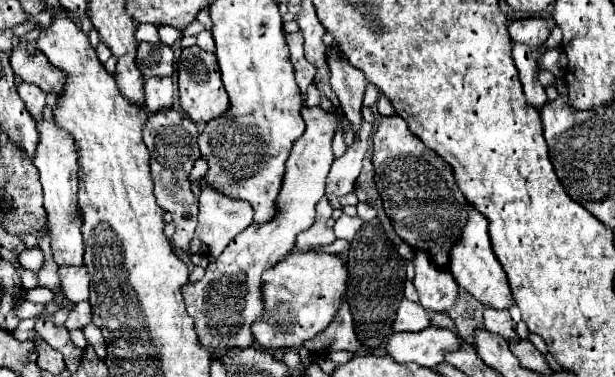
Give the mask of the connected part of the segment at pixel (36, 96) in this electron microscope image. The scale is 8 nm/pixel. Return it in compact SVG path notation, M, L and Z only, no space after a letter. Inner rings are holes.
M20 84L18 86L18 94L24 100L30 116L36 122L40 122L42 116L44 116L44 106L46 106L46 96L48 94L44 94L44 90L40 90L36 86L28 86L28 84Z

